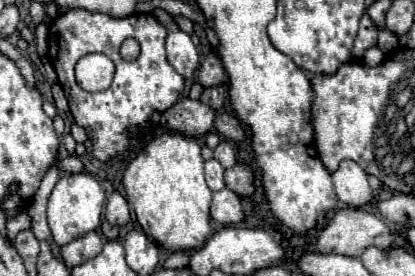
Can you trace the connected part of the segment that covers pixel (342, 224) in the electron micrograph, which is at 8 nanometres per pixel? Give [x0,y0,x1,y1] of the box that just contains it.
[318,207,396,257]

